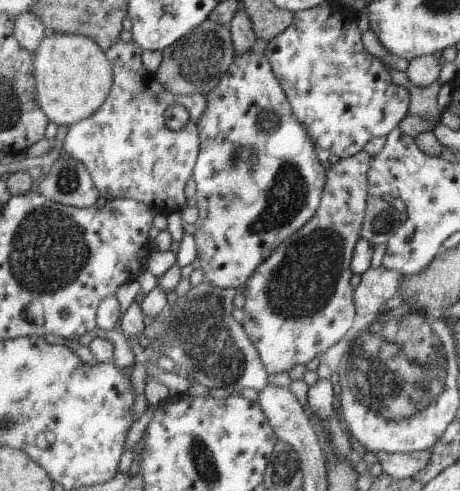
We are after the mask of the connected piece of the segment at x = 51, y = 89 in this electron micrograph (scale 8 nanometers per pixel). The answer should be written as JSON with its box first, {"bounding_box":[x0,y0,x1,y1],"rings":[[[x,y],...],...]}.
{"bounding_box":[32,32,112,127],"rings":[[[49,32],[32,54],[36,100],[49,122],[70,127],[82,119],[89,119],[104,104],[112,86],[112,63],[92,38]]]}

